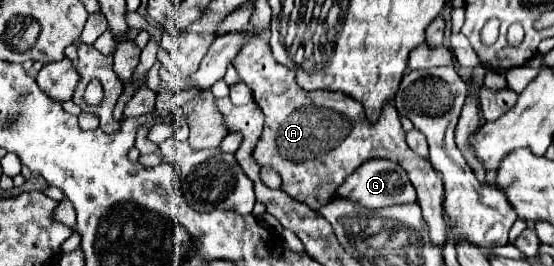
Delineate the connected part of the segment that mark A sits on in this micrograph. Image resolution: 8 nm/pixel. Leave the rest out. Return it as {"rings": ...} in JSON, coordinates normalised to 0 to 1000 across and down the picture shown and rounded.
{"rings":[[[475,143],[446,158],[421,248],[431,293],[453,331],[460,383],[478,429],[478,481],[460,556],[460,602],[468,624],[496,624],[511,677],[511,714],[536,759],[572,789],[587,774],[601,714],[670,594],[699,594],[717,609],[745,684],[753,714],[753,759],[764,789],[764,820],[774,842],[774,880],[785,917],[803,917],[807,835],[800,820],[800,684],[771,594],[753,586],[731,541],[731,496],[720,459],[720,429],[709,391],[695,391],[681,466],[662,466],[655,398],[641,376],[590,368],[590,346],[554,346],[532,316],[532,271],[504,241]]]}

